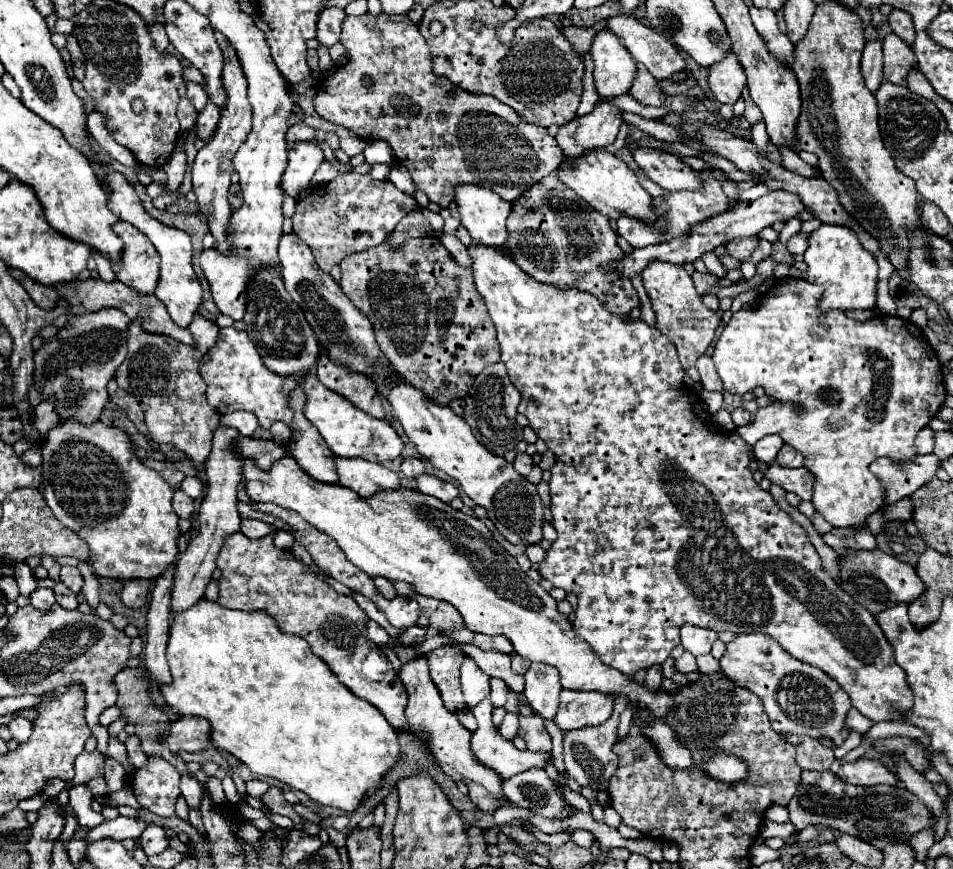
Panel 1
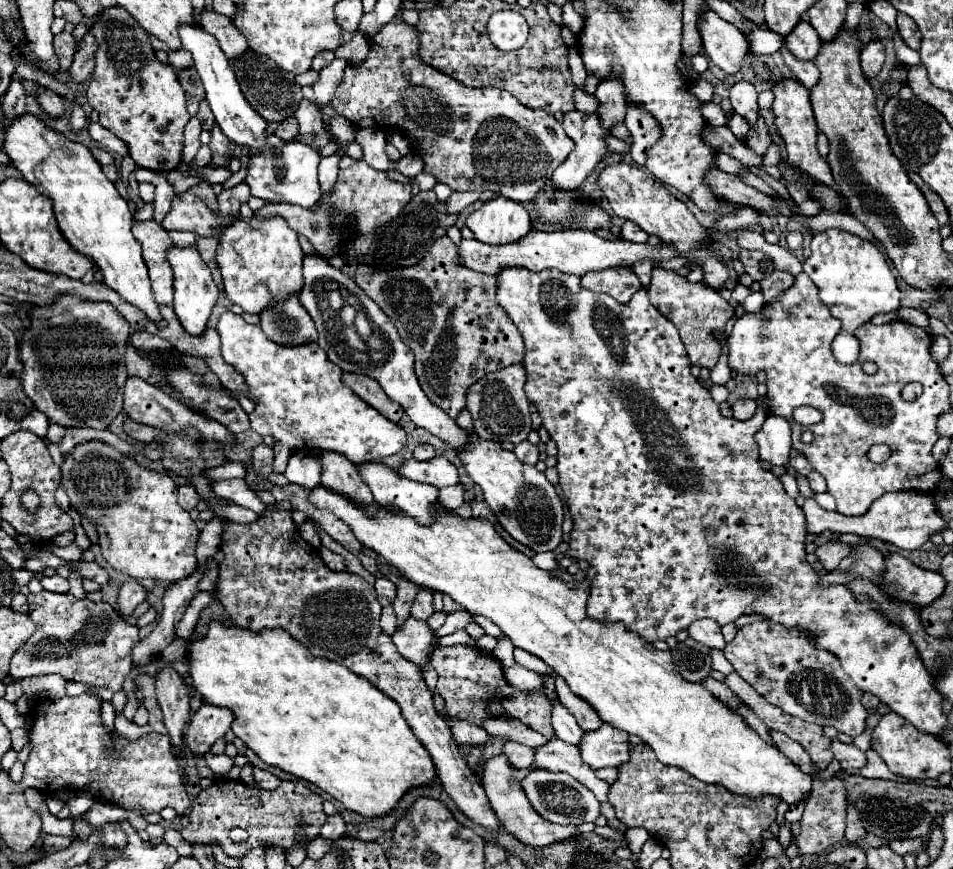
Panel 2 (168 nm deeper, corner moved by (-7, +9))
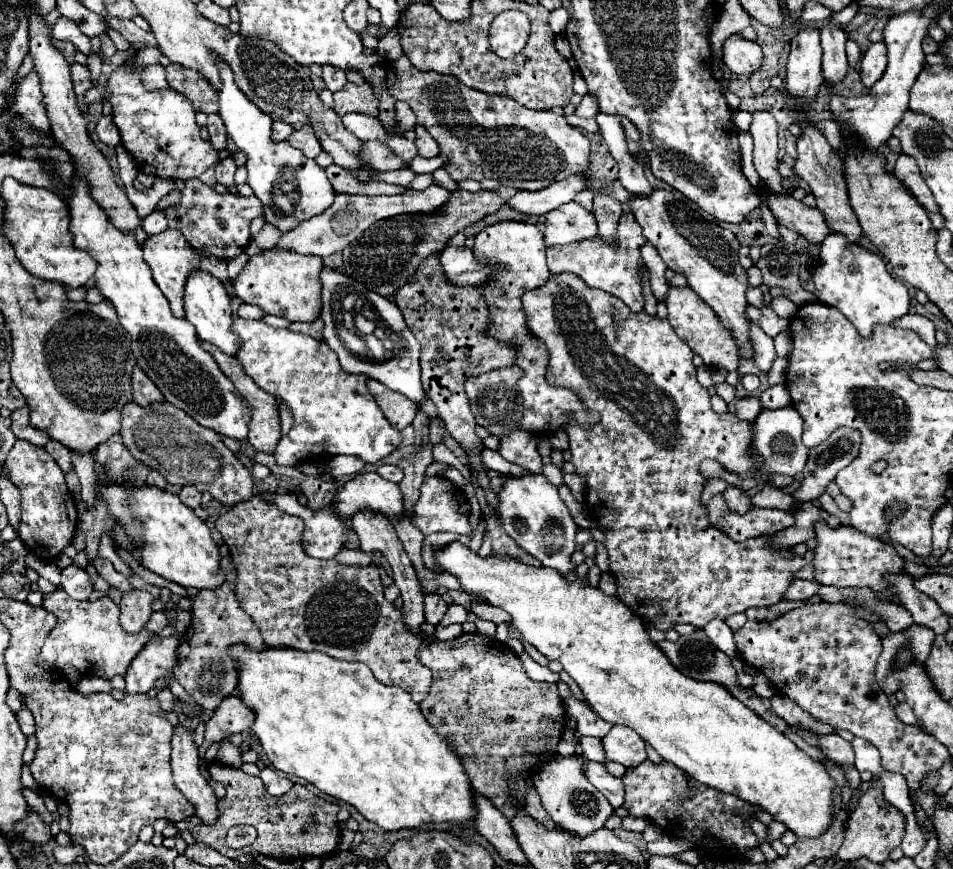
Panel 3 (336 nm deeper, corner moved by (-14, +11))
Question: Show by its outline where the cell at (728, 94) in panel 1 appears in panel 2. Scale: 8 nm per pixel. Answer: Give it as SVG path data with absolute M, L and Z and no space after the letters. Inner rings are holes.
M739 80L733 84L731 92L729 92L729 100L731 106L737 114L741 114L743 118L749 120L749 124L753 124L759 116L759 108L757 108L757 90L751 82Z

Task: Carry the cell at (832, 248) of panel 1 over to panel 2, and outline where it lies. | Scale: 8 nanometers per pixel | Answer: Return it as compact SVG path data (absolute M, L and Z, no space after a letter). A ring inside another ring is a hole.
M831 228L813 236L811 256L803 262L803 272L807 272L813 284L819 288L819 298L825 302L829 312L843 322L843 328L831 346L833 356L839 358L841 364L853 364L859 356L859 340L855 338L855 330L875 314L895 312L901 306L901 294L887 258L875 244L855 234Z

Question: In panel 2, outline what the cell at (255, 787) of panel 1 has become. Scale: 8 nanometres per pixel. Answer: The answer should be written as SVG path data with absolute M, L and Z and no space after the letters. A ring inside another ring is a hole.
M255 768L255 782L257 782L263 790L275 790L275 788L281 784L281 780L279 780L275 774L271 774L271 772L267 772L267 770L261 770L261 768Z

